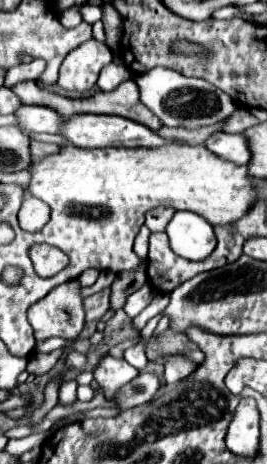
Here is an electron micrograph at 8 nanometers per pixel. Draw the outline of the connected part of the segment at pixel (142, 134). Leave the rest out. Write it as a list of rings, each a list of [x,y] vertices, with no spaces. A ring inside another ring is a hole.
[[[79,114],[79,116],[71,116],[61,134],[67,138],[69,144],[79,146],[79,148],[105,148],[105,146],[121,146],[121,148],[137,148],[137,146],[145,146],[145,148],[159,148],[159,146],[167,146],[173,144],[177,140],[171,138],[161,138],[157,132],[145,128],[139,122],[133,122],[129,118],[121,118],[121,116],[97,116],[97,114]]]

